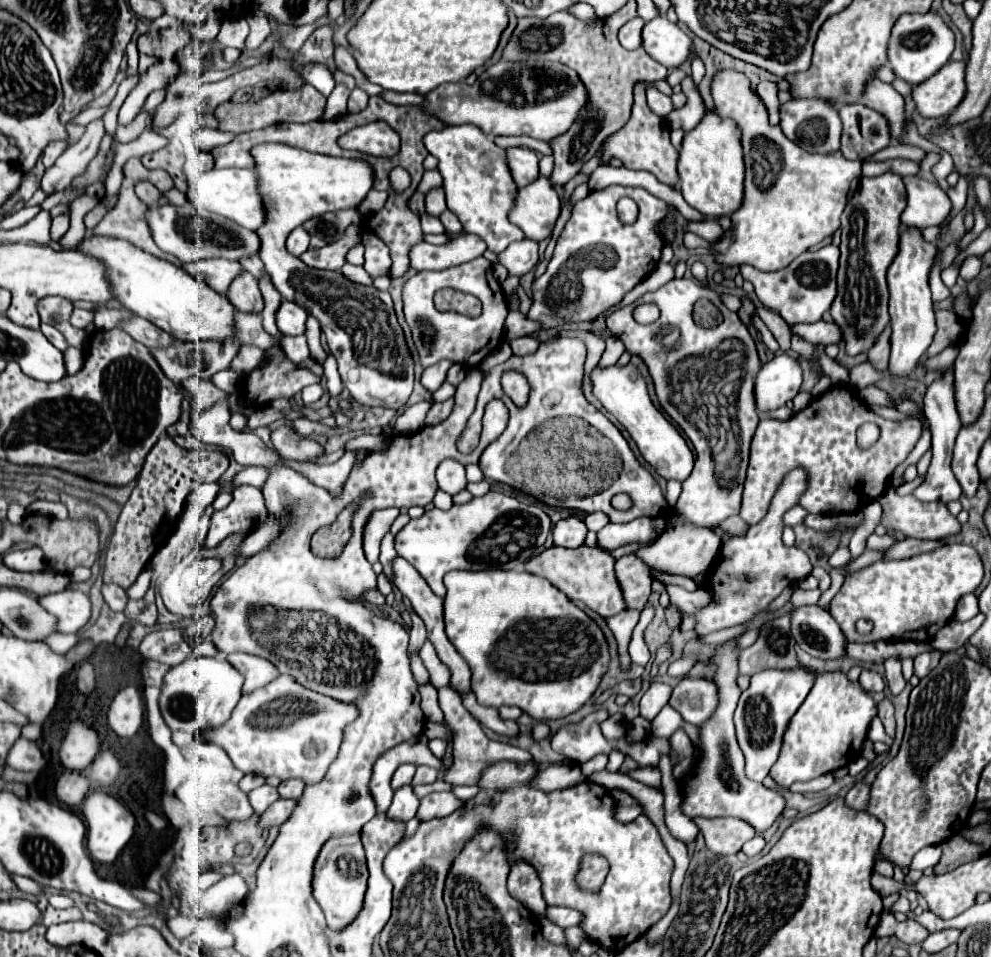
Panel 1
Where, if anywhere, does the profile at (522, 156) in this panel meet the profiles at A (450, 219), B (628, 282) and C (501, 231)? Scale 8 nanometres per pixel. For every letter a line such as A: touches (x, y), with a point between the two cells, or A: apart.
A: apart
B: apart
C: touches (509, 169)

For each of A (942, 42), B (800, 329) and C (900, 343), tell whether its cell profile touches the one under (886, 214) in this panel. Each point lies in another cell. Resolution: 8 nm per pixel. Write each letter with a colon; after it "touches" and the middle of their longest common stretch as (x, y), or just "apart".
A: apart
B: touches (839, 328)
C: touches (886, 277)

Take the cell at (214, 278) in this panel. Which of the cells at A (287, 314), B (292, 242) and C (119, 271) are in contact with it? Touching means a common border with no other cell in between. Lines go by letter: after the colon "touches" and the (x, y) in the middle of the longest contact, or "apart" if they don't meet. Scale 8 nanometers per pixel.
A: apart
B: apart
C: touches (210, 286)

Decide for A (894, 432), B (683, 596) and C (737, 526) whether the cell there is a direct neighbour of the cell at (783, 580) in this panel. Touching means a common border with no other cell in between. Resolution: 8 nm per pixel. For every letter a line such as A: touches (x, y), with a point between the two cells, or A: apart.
A: touches (780, 484)
B: touches (706, 606)
C: touches (743, 535)

